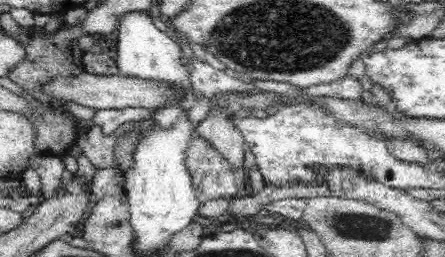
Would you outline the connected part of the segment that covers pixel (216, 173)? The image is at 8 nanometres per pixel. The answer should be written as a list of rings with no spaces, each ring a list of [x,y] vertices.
[[[195,137],[185,155],[195,195],[200,202],[236,195],[239,188],[234,183],[234,175],[230,171],[233,166],[209,140]]]

